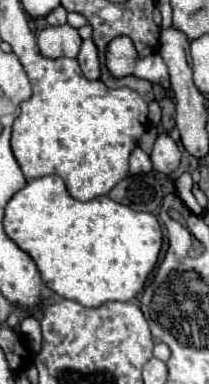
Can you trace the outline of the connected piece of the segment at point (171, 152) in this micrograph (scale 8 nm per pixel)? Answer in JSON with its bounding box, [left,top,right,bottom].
[151,132,181,174]

